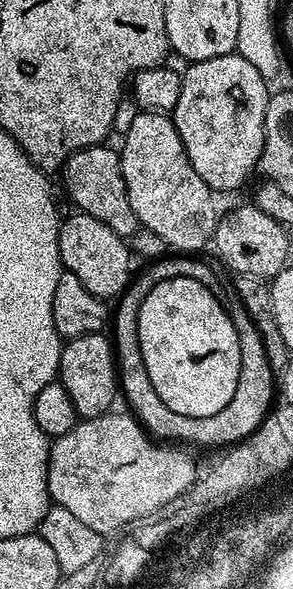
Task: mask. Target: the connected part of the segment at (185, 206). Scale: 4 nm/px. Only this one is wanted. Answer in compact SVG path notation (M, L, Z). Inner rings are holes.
M137 112L137 115L129 122L129 131L125 134L125 143L119 146L119 153L121 156L121 171L123 172L123 180L127 184L127 196L131 200L131 208L135 208L135 216L138 223L151 229L156 235L161 236L169 248L177 252L201 252L201 249L206 245L210 245L213 230L217 227L217 219L219 217L219 210L213 207L213 198L215 198L214 191L209 189L208 184L199 176L199 172L195 172L195 168L191 164L191 160L187 156L187 152L183 148L183 140L179 136L179 132L175 128L172 117L165 112Z

